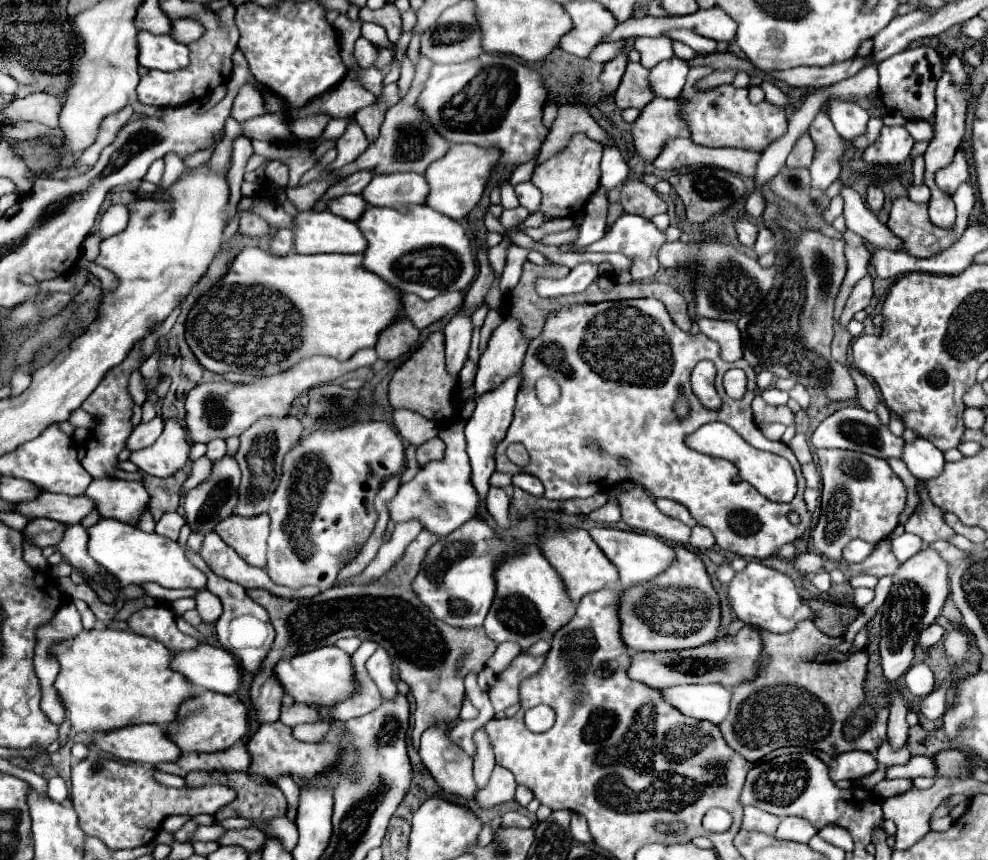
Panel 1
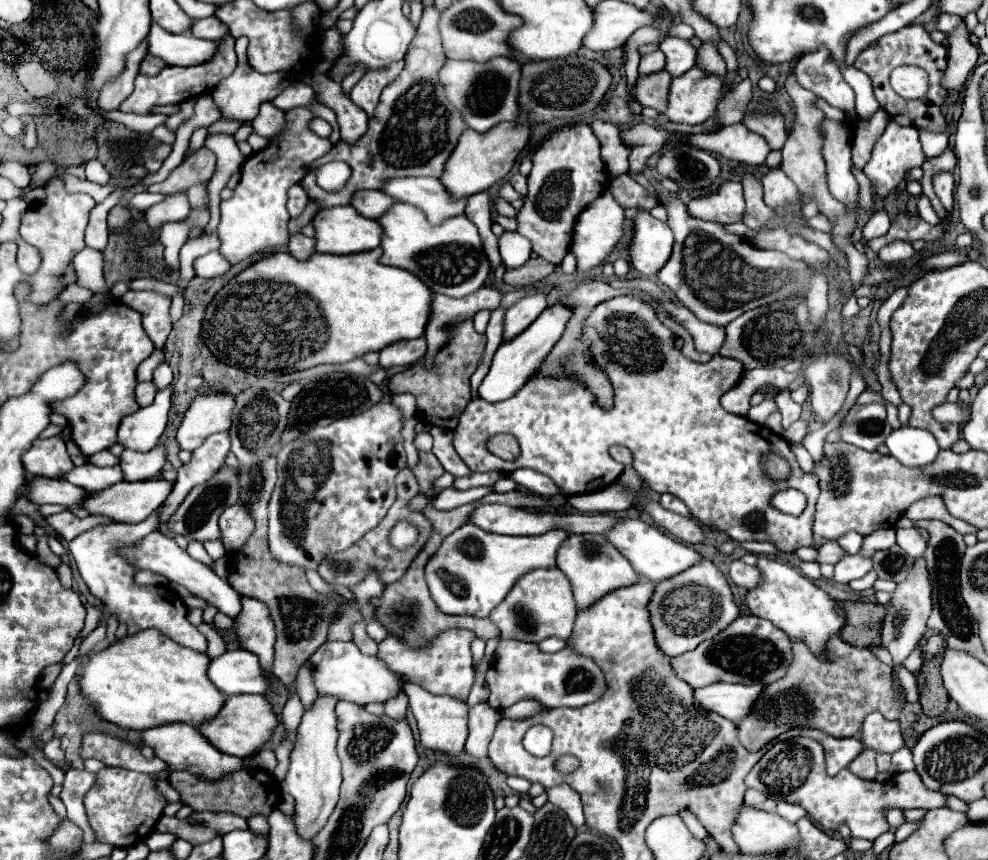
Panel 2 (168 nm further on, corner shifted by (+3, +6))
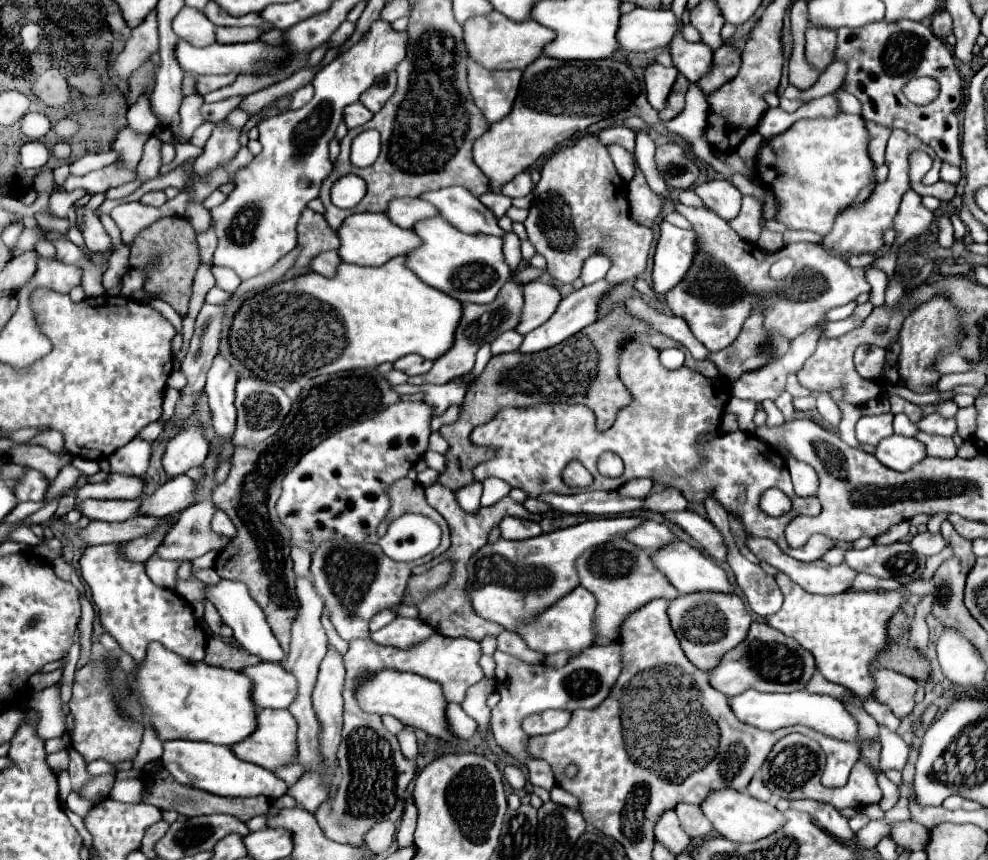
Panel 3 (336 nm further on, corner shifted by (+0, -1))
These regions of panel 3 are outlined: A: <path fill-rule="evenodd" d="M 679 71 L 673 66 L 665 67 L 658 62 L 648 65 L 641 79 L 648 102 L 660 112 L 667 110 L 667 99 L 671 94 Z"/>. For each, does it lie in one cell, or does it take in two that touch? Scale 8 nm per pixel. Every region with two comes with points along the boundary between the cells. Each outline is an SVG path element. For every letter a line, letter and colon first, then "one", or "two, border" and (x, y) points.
A: one

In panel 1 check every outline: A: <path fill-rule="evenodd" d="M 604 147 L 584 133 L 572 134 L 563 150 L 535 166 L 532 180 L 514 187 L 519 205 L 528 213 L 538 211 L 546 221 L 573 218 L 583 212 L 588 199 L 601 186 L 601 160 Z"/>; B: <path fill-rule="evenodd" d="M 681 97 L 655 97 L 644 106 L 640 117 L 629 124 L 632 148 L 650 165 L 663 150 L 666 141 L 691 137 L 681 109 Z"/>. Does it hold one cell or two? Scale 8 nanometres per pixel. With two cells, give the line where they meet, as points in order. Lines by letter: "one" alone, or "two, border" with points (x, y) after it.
A: two, border (531, 181), (541, 194), (538, 210)
B: one

